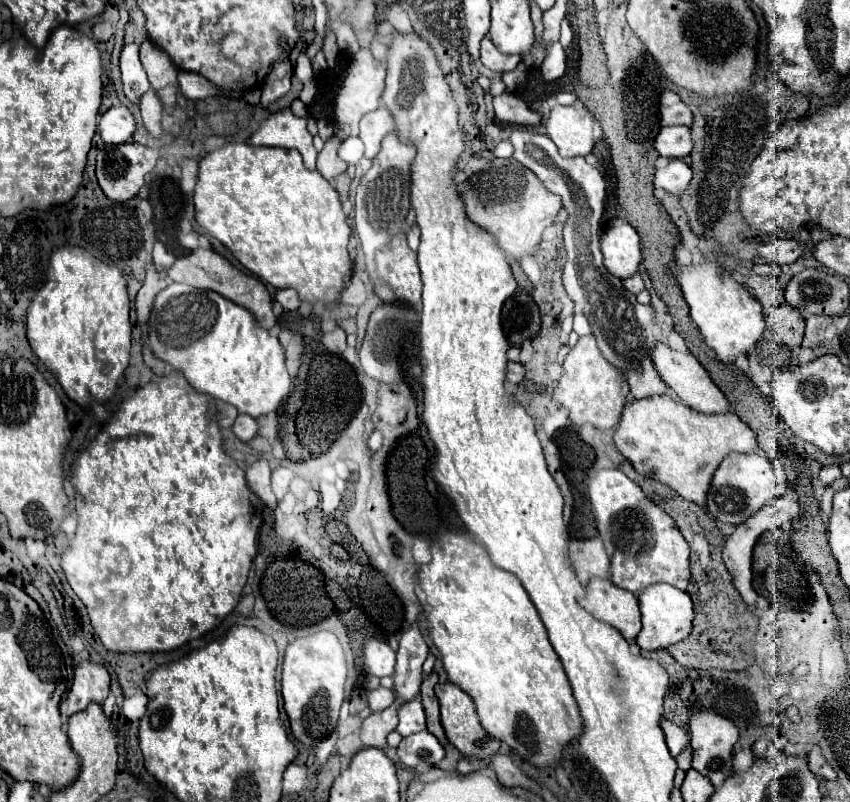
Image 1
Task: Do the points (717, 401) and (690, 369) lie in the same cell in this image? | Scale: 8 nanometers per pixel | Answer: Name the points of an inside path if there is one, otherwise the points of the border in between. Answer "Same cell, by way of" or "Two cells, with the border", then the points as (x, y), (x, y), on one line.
Same cell, by way of (701, 386)

